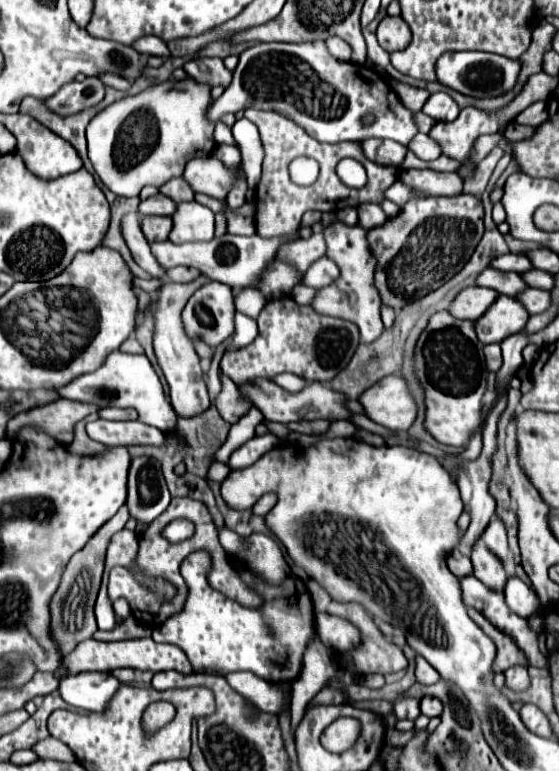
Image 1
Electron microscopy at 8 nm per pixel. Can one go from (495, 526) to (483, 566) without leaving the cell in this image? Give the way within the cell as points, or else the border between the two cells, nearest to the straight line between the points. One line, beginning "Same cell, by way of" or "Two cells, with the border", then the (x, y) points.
Two cells, with the border (481, 540), (484, 540), (485, 546), (494, 555), (496, 555), (496, 557), (498, 557), (498, 559), (500, 559), (500, 561), (504, 564)

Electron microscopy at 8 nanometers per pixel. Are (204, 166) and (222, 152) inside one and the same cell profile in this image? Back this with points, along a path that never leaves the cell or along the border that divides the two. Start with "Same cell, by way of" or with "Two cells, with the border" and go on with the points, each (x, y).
Two cells, with the border (211, 156), (216, 156), (227, 166), (231, 166), (231, 168), (241, 165)

